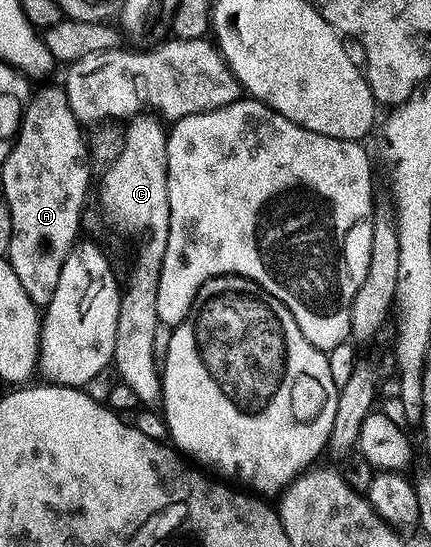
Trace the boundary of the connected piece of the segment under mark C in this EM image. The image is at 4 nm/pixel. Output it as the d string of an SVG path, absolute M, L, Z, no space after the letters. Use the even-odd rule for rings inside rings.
M155 114L132 116L124 128L122 151L103 172L104 180L100 183L100 207L109 225L118 234L136 242L136 256L132 259L128 280L122 283L111 366L120 374L117 375L119 382L130 385L130 393L134 393L136 403L144 409L156 409L162 403L158 347L156 351L156 327L159 328L161 322L156 293L170 225L167 148L168 131Z

